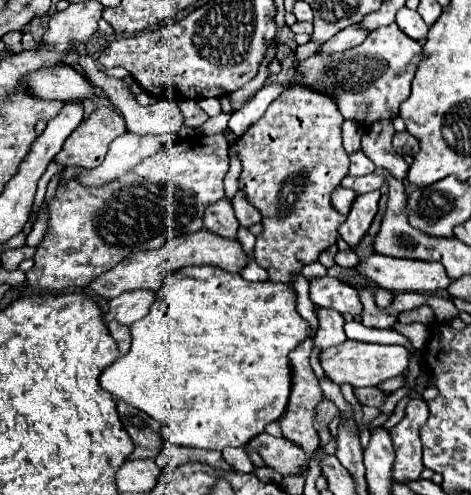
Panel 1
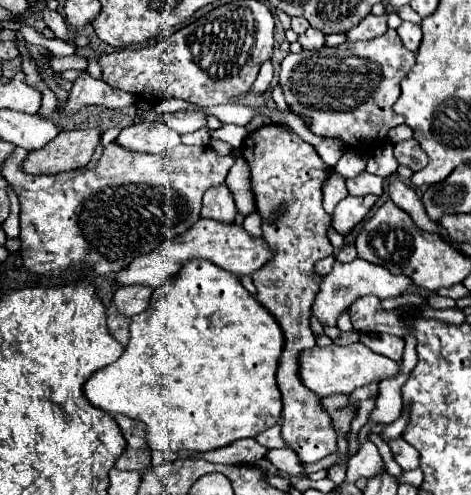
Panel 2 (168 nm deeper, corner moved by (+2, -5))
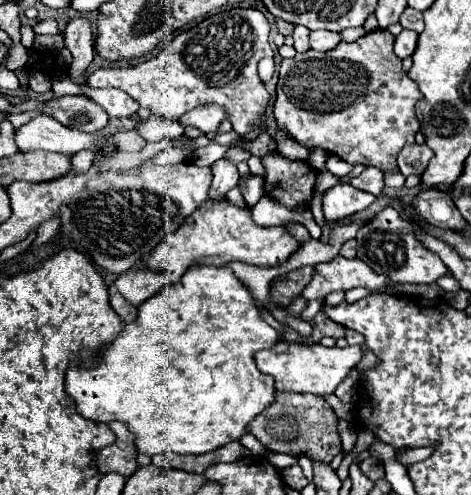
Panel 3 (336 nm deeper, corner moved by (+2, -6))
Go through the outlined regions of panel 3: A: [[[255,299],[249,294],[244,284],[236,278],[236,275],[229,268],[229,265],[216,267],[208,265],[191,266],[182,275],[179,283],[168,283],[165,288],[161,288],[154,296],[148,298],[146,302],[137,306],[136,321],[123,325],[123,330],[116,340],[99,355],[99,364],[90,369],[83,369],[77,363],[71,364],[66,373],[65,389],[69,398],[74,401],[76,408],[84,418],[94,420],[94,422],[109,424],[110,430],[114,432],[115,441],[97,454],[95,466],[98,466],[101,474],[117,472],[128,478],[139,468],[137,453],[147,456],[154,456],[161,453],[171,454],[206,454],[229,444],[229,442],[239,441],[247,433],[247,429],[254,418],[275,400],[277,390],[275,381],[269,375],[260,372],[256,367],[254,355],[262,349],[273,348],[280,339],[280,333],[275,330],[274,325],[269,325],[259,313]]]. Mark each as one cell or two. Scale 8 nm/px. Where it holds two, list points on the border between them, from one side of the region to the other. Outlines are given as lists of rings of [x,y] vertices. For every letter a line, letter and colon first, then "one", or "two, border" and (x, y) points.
A: two, border (108, 423), (112, 420), (122, 421), (134, 437), (137, 452)

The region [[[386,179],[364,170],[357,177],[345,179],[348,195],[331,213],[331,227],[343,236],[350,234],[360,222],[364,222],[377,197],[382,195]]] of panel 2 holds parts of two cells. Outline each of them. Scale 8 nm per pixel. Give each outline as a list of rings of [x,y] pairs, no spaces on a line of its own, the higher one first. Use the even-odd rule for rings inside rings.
[[[364,170],[357,177],[351,179],[345,179],[345,185],[347,187],[349,195],[364,196],[372,194],[374,196],[382,195],[384,191],[384,185],[386,179],[373,175]]]
[[[372,194],[364,196],[347,195],[331,213],[331,227],[343,236],[350,234],[360,222],[364,222],[377,201]]]

